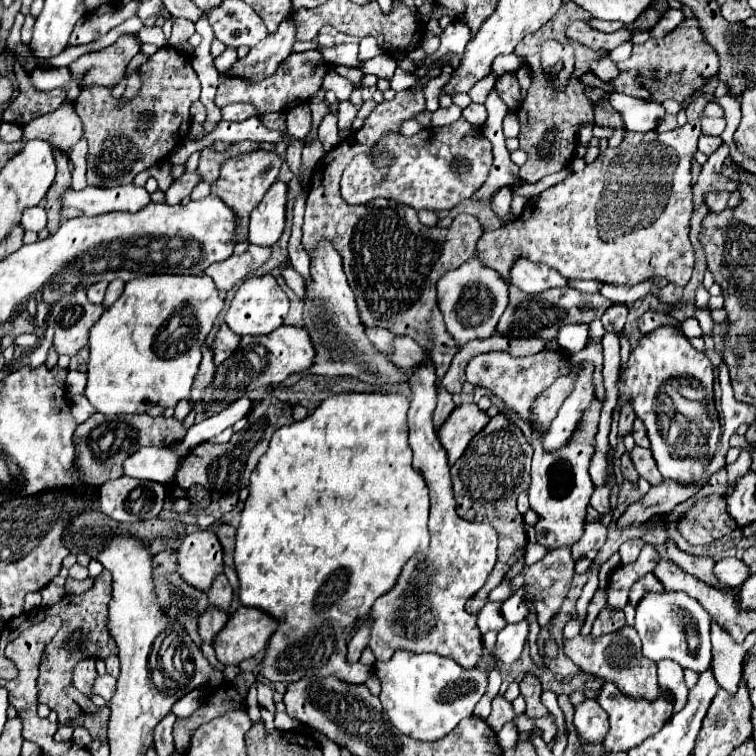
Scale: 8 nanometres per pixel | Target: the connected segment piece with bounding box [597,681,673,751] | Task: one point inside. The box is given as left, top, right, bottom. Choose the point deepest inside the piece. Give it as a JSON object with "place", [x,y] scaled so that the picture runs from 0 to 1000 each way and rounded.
{"place":[836,952]}

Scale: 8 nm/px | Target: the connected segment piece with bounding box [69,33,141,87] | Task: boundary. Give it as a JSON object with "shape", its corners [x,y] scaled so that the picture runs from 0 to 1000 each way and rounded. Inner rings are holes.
{"shape":[[[160,46],[149,60],[107,73],[91,86],[107,115],[112,112],[155,112],[165,97],[168,83],[187,67],[187,57],[179,46]]]}

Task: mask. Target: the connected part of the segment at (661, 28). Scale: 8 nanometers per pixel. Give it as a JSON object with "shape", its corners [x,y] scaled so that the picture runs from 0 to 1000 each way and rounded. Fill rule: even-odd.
{"shape":[[[885,12],[874,25],[872,25],[872,30],[858,41],[861,44],[861,49],[866,49],[866,52],[874,52],[877,46],[882,46],[882,44],[888,44],[901,28],[906,25],[906,20],[903,20],[903,15],[896,15],[896,12]]]}

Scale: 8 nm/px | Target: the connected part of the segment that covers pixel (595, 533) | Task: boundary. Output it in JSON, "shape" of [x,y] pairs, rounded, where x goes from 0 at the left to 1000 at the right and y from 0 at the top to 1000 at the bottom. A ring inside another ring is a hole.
{"shape":[[[792,689],[776,692],[776,702],[766,713],[766,718],[758,721],[758,739],[766,739],[769,734],[787,739],[790,729],[800,718],[800,710],[803,710],[803,700],[800,700],[798,692],[792,692]]]}

